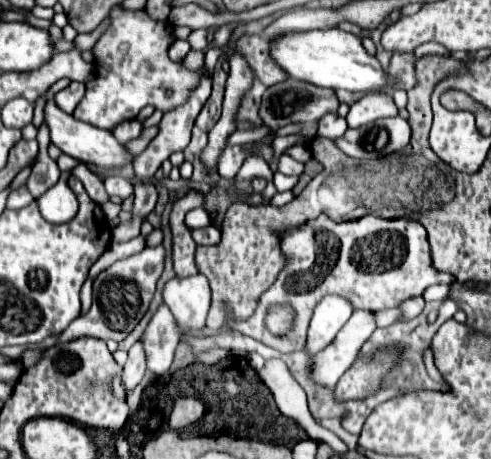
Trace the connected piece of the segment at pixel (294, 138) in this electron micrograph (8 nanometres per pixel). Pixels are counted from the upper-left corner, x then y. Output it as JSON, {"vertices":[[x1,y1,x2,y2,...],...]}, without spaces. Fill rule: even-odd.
{"vertices":[[291,134,291,136,277,136,275,140,273,140,273,150,275,150,275,162,271,164,271,170,275,172,277,170,277,162,279,162,279,156,281,156,281,152,287,148,287,146,295,146,295,144,305,144,305,138,303,136,299,136,299,134]]}

